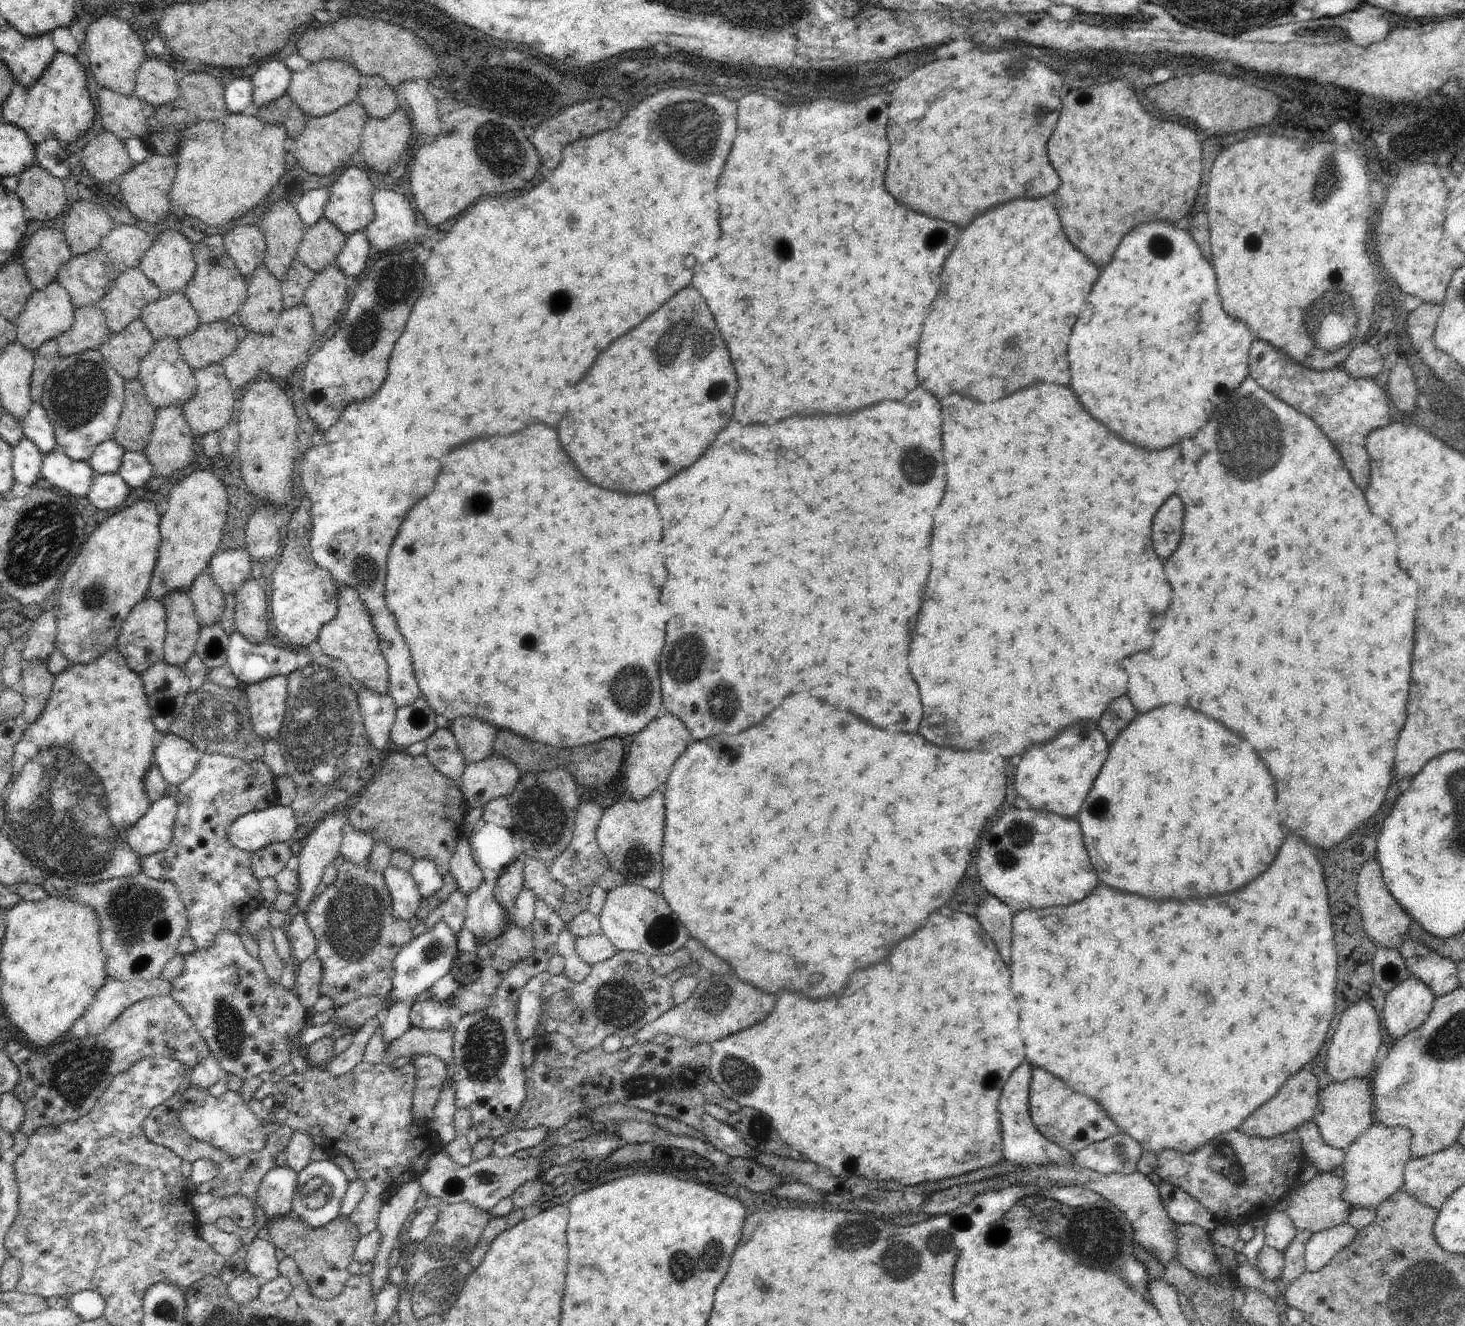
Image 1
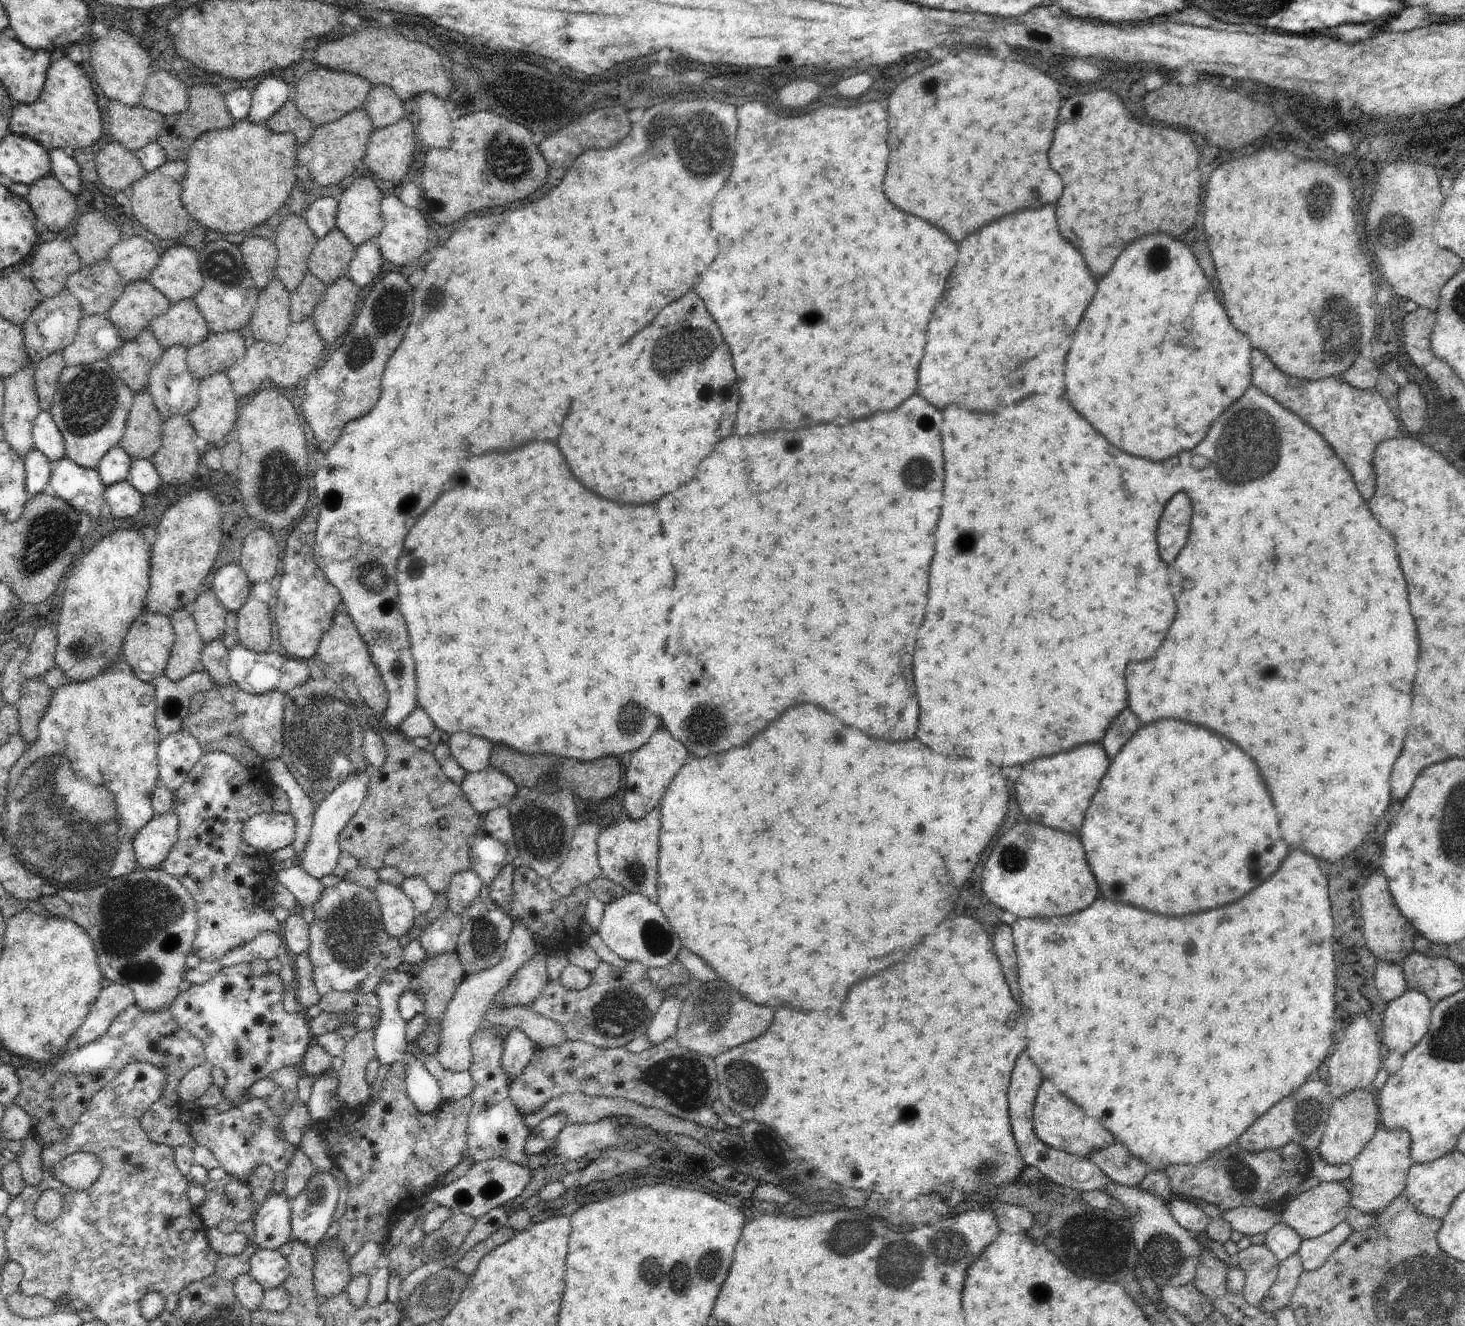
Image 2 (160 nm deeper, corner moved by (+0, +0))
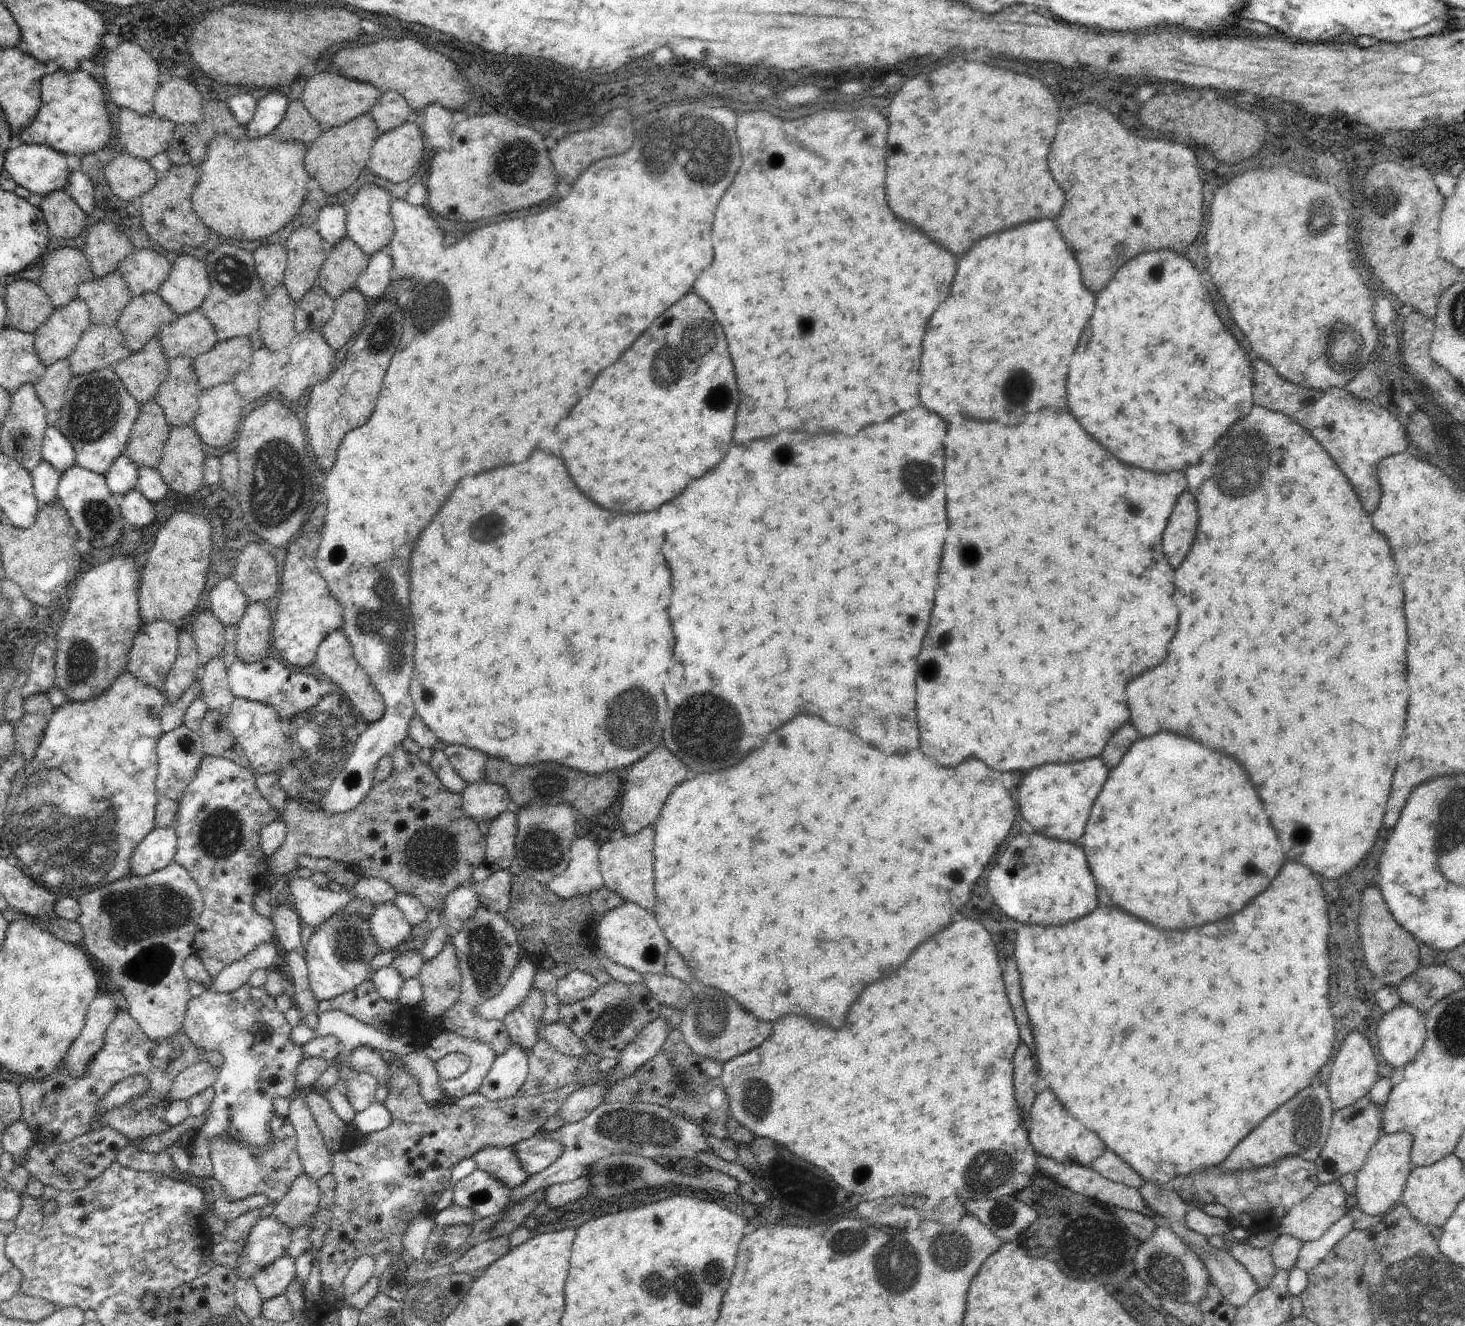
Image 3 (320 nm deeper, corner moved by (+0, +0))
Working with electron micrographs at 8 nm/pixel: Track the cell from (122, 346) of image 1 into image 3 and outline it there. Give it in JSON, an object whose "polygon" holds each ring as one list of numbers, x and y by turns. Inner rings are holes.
{"polygon":[[156,336,142,350,120,361,114,366,114,371,136,402,144,406,154,400,157,391,168,378,169,361,160,337]]}

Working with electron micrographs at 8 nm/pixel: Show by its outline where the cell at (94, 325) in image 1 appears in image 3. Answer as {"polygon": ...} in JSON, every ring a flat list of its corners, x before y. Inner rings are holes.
{"polygon":[[90,325,80,337,75,351,69,356,74,377,113,368,131,354,124,335,117,325]]}

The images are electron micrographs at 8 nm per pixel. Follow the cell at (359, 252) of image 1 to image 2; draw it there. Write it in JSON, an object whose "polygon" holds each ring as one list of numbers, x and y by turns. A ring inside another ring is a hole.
{"polygon":[[368,241,357,248,355,257,348,265,347,276,361,289,371,287,381,275,382,253,376,241]]}

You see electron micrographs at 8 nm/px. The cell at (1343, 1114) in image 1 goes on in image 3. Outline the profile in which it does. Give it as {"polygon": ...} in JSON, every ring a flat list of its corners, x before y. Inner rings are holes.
{"polygon":[[1369,1095,1356,1104,1333,1113,1329,1135,1322,1152,1315,1160,1317,1179,1320,1185,1336,1182,1347,1174,1357,1174,1368,1158,1368,1152,1381,1137,1383,1130,1382,1107,1374,1104]]}

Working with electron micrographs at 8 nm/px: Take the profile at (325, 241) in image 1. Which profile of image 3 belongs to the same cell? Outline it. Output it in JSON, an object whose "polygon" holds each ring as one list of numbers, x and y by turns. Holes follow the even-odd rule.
{"polygon":[[346,236,336,246,328,248,316,284,336,300,347,290,356,288,358,277,365,272,369,260,370,257]]}

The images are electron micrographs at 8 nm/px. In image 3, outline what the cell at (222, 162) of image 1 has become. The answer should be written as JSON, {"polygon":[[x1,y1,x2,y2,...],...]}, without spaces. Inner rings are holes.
{"polygon":[[273,133,259,139,222,135,211,142,200,164,201,177,192,193,192,210,210,229,240,242,266,240,300,212,311,176,304,168,309,146,281,141]]}

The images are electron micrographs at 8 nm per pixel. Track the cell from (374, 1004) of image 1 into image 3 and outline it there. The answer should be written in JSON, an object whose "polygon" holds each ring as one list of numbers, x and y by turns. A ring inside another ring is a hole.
{"polygon":[[541,1020,539,1023,539,1038,548,1041,562,1054,578,1057,579,1059,586,1059,587,1056,590,1056,584,1042,564,1022,548,1024]]}

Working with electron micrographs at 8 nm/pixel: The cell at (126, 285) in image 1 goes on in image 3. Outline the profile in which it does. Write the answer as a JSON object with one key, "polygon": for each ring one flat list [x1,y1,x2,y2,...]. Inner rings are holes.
{"polygon":[[147,292,134,298,125,306,117,327,124,335,132,353,142,350,152,338,158,336,164,325,179,318,158,292]]}

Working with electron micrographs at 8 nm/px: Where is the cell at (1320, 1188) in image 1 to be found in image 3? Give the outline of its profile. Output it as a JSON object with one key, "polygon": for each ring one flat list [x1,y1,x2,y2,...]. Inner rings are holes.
{"polygon":[[1338,1181,1319,1185,1292,1206,1275,1229,1280,1235,1290,1235,1304,1243,1316,1240,1348,1212,1346,1198,1347,1192]]}

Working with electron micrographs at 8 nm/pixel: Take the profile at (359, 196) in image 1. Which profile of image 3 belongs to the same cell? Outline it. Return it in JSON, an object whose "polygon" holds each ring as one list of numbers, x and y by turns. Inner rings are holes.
{"polygon":[[372,182,366,183,346,205,347,237,351,238,369,257,387,248,395,233,391,215,393,196,389,190]]}

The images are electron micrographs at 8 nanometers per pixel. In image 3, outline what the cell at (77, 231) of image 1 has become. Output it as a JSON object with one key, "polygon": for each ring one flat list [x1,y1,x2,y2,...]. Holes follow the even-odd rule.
{"polygon":[[108,218,89,226,86,244,81,248,96,279,104,278,119,270,134,246,125,231]]}

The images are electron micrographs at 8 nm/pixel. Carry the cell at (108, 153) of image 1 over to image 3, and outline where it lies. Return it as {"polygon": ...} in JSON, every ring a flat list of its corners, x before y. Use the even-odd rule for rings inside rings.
{"polygon":[[123,152,105,166,105,177,118,198,139,203,141,196,152,190,159,174,148,161]]}

